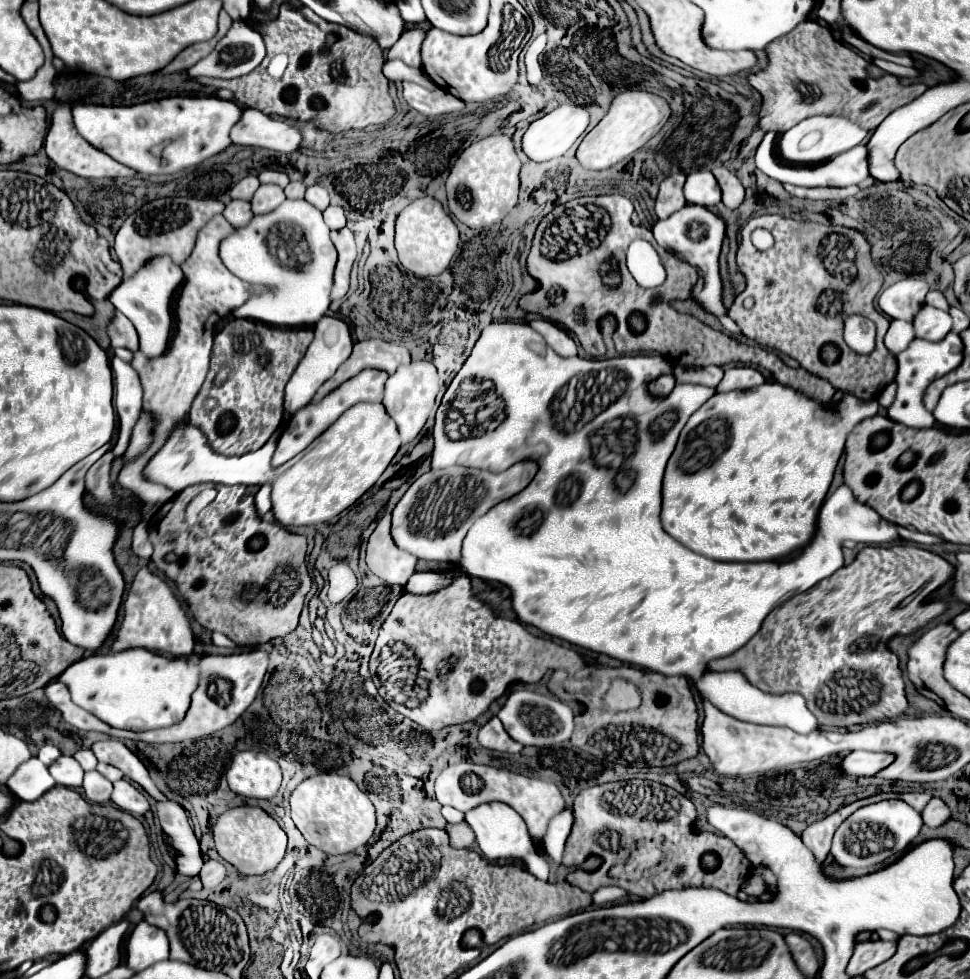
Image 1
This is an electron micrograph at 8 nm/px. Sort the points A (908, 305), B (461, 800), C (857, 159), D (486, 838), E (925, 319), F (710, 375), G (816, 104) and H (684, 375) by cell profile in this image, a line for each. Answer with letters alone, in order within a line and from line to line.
A
B
C
D
E
F H
G

